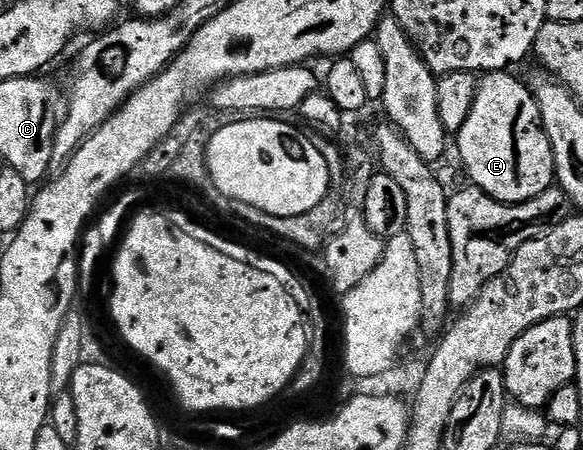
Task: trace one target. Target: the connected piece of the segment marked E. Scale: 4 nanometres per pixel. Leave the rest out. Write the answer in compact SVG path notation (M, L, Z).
M510 70L493 71L479 80L477 101L457 136L459 159L472 184L502 203L524 203L556 182L549 137L543 131L539 106L526 82Z

